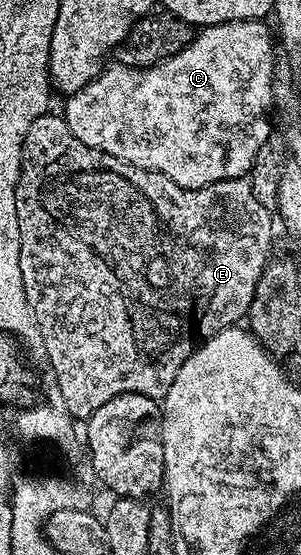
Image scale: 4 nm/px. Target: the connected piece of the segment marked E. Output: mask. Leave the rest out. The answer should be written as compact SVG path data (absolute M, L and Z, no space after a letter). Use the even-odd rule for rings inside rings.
M48 114L37 118L37 122L33 122L33 126L29 126L29 134L25 134L23 165L21 166L21 174L17 182L17 224L21 226L21 282L25 286L25 298L29 302L32 314L35 316L35 325L39 328L41 345L43 344L44 350L47 351L47 360L51 363L52 370L55 371L55 384L59 387L56 388L57 394L63 399L63 404L66 406L69 415L76 421L85 422L94 412L101 410L101 406L105 406L105 402L109 402L125 392L136 392L142 396L150 396L152 398L166 396L169 386L173 386L173 378L177 378L177 370L181 370L183 363L195 353L196 348L203 341L211 336L216 336L221 330L238 325L246 317L249 306L253 302L255 287L263 273L263 267L267 265L268 259L272 255L271 216L273 220L272 209L261 206L261 202L257 202L257 197L253 195L253 186L250 179L238 176L232 180L222 180L204 188L182 188L177 186L177 182L169 182L169 178L165 178L165 174L141 170L129 162L121 162L121 158L113 158L113 154L105 154L101 150L93 150L93 146L85 146L85 142L81 142L81 138L77 138L77 134L73 134L73 130L69 130L67 121L62 115L54 116L54 114Z

